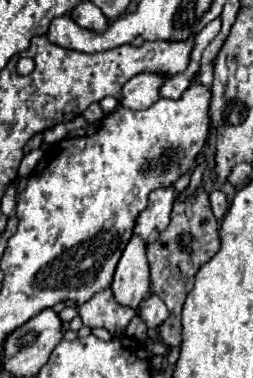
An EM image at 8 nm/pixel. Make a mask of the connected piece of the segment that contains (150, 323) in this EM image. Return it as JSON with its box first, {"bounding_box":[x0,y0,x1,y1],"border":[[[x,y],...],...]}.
{"bounding_box":[138,294,168,328],"border":[[[150,294],[142,300],[138,308],[138,316],[144,320],[148,328],[158,328],[168,318],[168,308],[156,294]]]}

